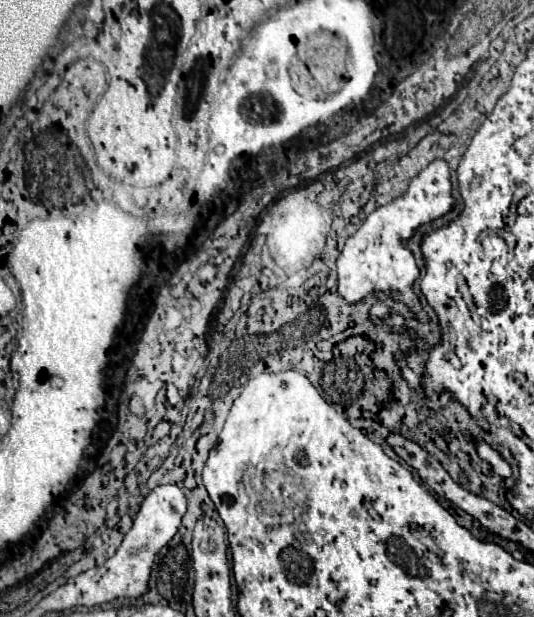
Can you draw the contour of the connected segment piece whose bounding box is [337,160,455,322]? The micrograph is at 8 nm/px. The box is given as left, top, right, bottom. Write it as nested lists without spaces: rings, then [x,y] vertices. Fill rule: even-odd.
[[[445,160],[431,162],[419,176],[409,182],[409,188],[403,196],[371,212],[361,228],[347,240],[343,252],[337,258],[339,296],[347,304],[357,304],[371,292],[389,292],[389,296],[405,304],[417,320],[429,320],[427,312],[413,292],[413,282],[419,278],[419,268],[413,252],[407,250],[407,242],[421,224],[429,224],[451,212],[455,198],[451,194],[449,178],[449,166]]]

